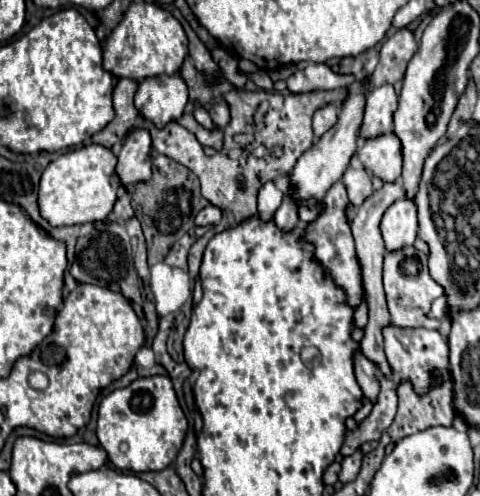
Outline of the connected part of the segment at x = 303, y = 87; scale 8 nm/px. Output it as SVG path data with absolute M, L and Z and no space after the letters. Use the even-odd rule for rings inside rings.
M308 64L304 70L292 74L286 82L292 94L306 94L316 90L348 88L356 78L352 74L334 74L324 64Z

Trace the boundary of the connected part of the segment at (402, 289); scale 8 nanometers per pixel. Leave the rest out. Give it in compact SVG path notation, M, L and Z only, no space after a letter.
M414 246L398 250L396 254L384 256L384 290L386 290L386 302L390 312L390 324L400 328L432 328L438 330L442 320L430 320L426 314L432 306L432 302L444 294L442 286L436 284L428 274L426 254L418 252Z

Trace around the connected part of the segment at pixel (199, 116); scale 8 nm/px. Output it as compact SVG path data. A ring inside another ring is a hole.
M196 106L193 110L194 118L196 118L196 122L200 124L200 126L204 126L206 130L216 130L216 126L214 126L214 122L212 122L212 118L210 118L210 114L202 108L202 106Z

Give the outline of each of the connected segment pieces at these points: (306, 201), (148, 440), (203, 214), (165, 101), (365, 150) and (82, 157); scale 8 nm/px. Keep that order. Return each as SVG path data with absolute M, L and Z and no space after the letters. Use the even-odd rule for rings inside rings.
M354 82L350 86L350 94L346 98L344 106L340 108L336 126L332 126L310 150L306 150L298 158L296 166L290 170L288 190L290 190L290 198L296 202L298 208L300 206L316 208L316 204L324 200L324 194L328 192L328 188L342 178L342 174L348 168L348 162L356 150L356 144L358 144L358 130L360 130L362 112L364 112L364 100L366 100L366 90L364 90L362 82Z
M168 376L136 378L130 386L110 392L100 402L96 436L108 460L124 472L156 472L170 466L182 448L186 430L188 420Z
M208 204L206 208L202 208L196 216L196 224L198 226L206 226L206 224L218 224L222 218L222 210L214 204Z
M156 76L138 84L134 106L138 112L154 122L156 128L164 128L168 122L178 120L188 104L188 88L184 80L174 76Z
M384 134L364 142L358 150L358 158L364 168L382 182L396 182L402 176L400 140L394 134Z
M88 144L60 154L46 166L40 178L38 206L42 218L50 226L74 226L104 220L112 212L116 192L120 188L120 180L114 174L114 168L116 156L110 148L104 146Z

